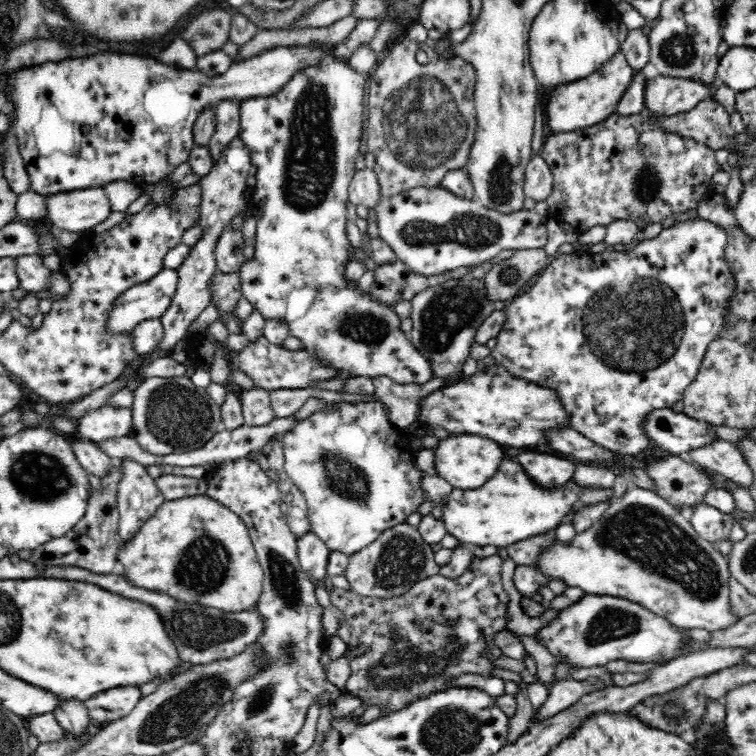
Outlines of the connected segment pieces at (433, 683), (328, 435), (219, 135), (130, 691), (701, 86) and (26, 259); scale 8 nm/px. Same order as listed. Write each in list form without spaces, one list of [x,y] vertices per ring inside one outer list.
[[[474,554],[458,578],[449,579],[438,573],[417,582],[409,591],[388,598],[362,596],[353,589],[344,590],[333,586],[329,590],[329,598],[347,614],[347,620],[338,628],[338,638],[346,645],[362,642],[370,647],[368,654],[350,662],[351,675],[343,693],[350,692],[362,697],[362,703],[383,704],[395,711],[406,703],[446,689],[442,684],[449,676],[460,673],[488,676],[494,667],[490,665],[490,660],[481,656],[481,652],[489,652],[495,646],[493,635],[507,624],[507,596],[502,588],[502,566],[503,560],[497,554],[485,557]]]
[[[381,402],[332,405],[336,405],[336,408],[331,413],[314,413],[310,418],[299,421],[279,443],[284,452],[284,474],[305,496],[312,531],[331,551],[349,555],[376,541],[384,530],[406,523],[410,514],[418,512],[418,508],[428,502],[428,493],[422,485],[425,472],[416,464],[406,462],[412,454],[411,442],[389,420],[386,406]]]
[[[228,100],[228,102],[220,102],[214,108],[215,129],[207,144],[214,165],[223,155],[224,148],[238,136],[240,120],[238,105],[238,100]]]
[[[118,686],[96,693],[83,703],[94,720],[105,724],[130,714],[140,700],[142,692],[138,686]]]
[[[656,76],[646,82],[646,107],[650,113],[672,116],[692,110],[703,100],[715,100],[719,81],[704,83],[696,79]]]
[[[40,254],[13,257],[20,288],[26,291],[46,290],[50,270],[42,263],[41,257]]]

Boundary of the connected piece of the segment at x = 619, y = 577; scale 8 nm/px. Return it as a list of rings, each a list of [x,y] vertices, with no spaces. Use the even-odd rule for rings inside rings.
[[[629,487],[622,496],[614,498],[608,504],[600,518],[584,532],[576,532],[574,538],[569,541],[560,541],[554,539],[551,545],[544,545],[536,557],[533,566],[535,570],[543,574],[544,578],[550,580],[561,580],[566,583],[566,586],[576,586],[580,588],[584,595],[610,595],[614,598],[623,598],[629,600],[634,604],[639,604],[642,608],[649,610],[656,616],[665,618],[672,626],[679,626],[680,628],[706,628],[708,631],[715,631],[726,628],[730,624],[734,624],[734,615],[728,611],[728,579],[731,577],[727,572],[726,557],[716,545],[702,539],[698,536],[692,524],[689,522],[687,514],[672,508],[666,504],[659,496],[656,496],[650,489],[643,489],[640,487]]]

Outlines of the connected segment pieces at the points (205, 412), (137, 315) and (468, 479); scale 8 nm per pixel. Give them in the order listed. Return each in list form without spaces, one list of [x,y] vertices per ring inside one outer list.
[[[146,377],[135,390],[133,411],[133,427],[131,435],[147,452],[162,456],[166,454],[182,454],[198,450],[220,430],[221,413],[219,405],[210,399],[206,389],[192,384],[190,377]]]
[[[165,268],[148,282],[126,290],[110,312],[108,331],[125,331],[133,329],[142,321],[162,318],[172,306],[171,300],[176,294],[178,278],[177,269]]]
[[[454,435],[440,440],[439,443],[438,448],[434,450],[439,476],[460,490],[482,488],[492,476],[496,476],[502,464],[510,459],[497,442],[477,435]]]

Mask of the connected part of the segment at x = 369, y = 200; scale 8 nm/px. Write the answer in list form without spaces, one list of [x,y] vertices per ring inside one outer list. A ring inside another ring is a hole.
[[[365,167],[357,170],[352,177],[349,185],[349,202],[356,206],[364,206],[373,212],[384,197],[380,193],[378,175],[373,168]]]

